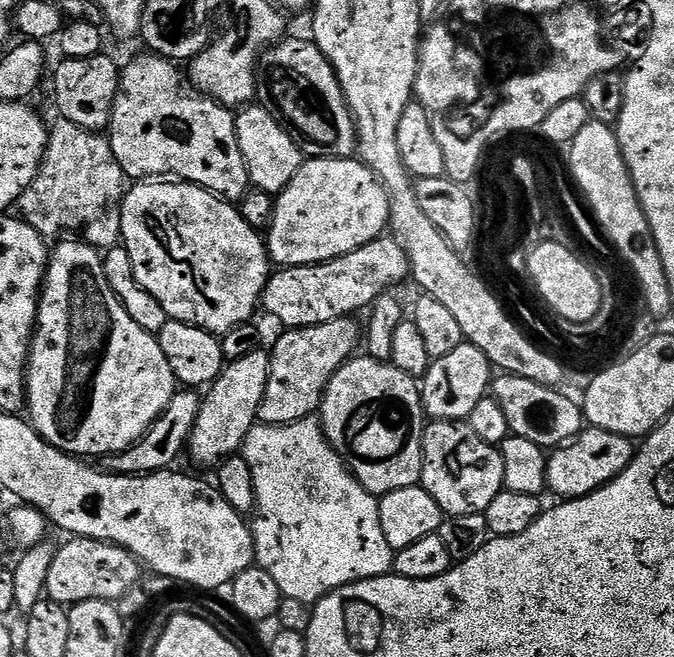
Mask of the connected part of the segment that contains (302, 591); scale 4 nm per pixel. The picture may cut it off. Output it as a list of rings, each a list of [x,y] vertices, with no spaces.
[[[319,419],[296,420],[293,424],[265,424],[258,422],[250,430],[250,434],[246,434],[242,455],[244,461],[250,466],[250,474],[254,474],[254,486],[252,489],[256,492],[256,506],[254,519],[251,521],[250,527],[252,540],[256,544],[255,563],[262,570],[266,570],[266,574],[270,574],[270,578],[274,578],[274,582],[278,582],[281,597],[295,598],[297,602],[306,602],[309,606],[315,606],[326,594],[330,594],[342,586],[353,584],[359,580],[387,576],[393,571],[394,553],[390,542],[386,542],[386,534],[382,534],[379,499],[360,485],[358,478],[352,475],[348,465],[344,463],[344,459],[333,450]]]

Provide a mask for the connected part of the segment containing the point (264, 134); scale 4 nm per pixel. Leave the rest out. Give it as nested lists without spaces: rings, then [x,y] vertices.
[[[256,107],[239,109],[236,116],[238,146],[242,150],[242,158],[246,158],[246,170],[251,187],[279,194],[292,181],[294,174],[298,174],[306,157],[296,137],[280,123],[280,117],[272,111],[271,107]]]

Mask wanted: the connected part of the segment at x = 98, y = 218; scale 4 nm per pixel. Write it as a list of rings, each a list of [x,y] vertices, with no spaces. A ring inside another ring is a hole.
[[[63,118],[57,121],[56,125],[54,123],[51,125],[48,133],[48,149],[42,166],[34,182],[30,182],[30,186],[20,195],[19,215],[45,238],[75,234],[93,248],[107,250],[117,247],[121,243],[120,203],[124,201],[126,191],[126,177],[122,166],[118,166],[118,158],[114,158],[114,150],[107,135],[91,132]]]

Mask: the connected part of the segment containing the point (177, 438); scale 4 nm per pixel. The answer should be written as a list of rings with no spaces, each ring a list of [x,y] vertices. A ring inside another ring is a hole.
[[[180,390],[173,396],[172,401],[166,406],[160,419],[153,422],[143,438],[137,444],[132,444],[126,450],[113,452],[105,456],[102,467],[106,472],[113,472],[119,476],[148,476],[152,472],[162,472],[173,467],[172,464],[180,455],[185,455],[188,448],[188,439],[192,437],[194,422],[200,413],[202,396],[196,390]]]

